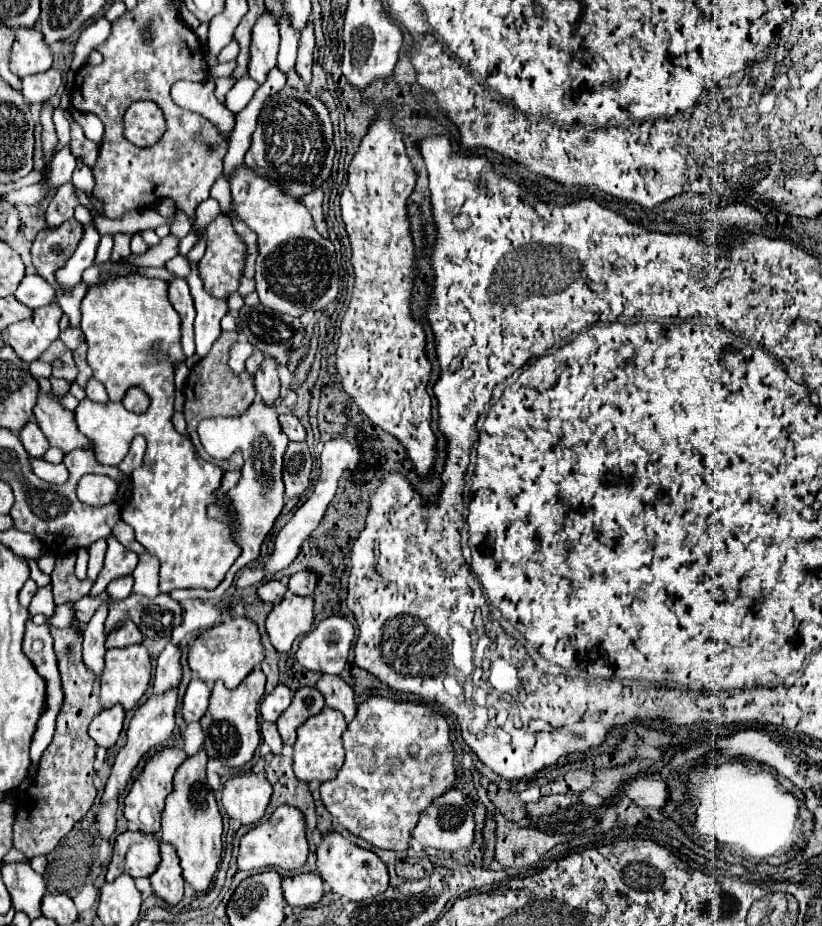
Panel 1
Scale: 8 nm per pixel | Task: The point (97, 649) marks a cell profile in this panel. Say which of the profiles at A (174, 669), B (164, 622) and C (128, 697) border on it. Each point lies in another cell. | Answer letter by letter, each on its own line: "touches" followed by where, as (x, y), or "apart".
A: apart
B: touches (105, 619)
C: touches (104, 663)

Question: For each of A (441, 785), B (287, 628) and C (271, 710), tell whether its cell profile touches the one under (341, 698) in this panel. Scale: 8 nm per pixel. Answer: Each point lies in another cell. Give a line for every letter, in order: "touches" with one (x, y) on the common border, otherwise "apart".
A: touches (354, 716)
B: apart
C: apart

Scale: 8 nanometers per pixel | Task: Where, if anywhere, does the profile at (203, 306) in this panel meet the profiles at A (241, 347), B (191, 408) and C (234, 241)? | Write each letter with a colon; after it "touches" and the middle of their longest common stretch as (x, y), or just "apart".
A: apart
B: touches (213, 344)
C: touches (203, 285)

